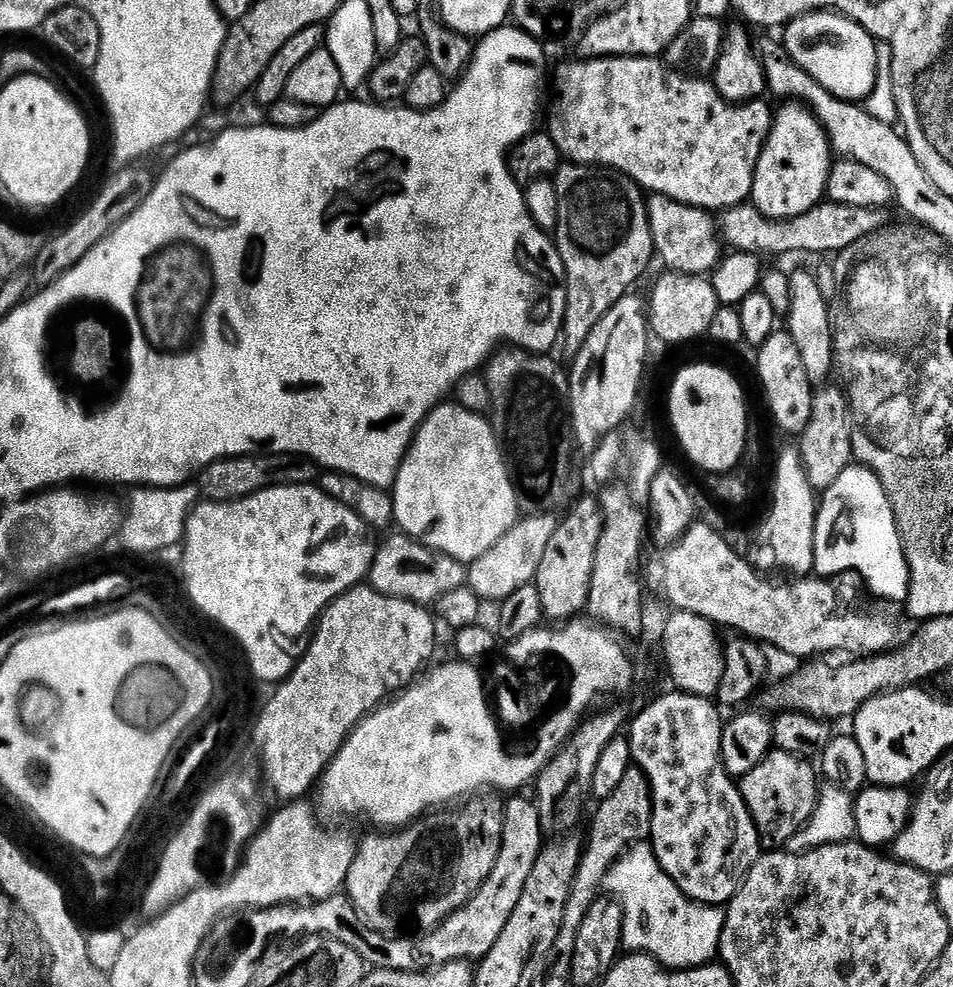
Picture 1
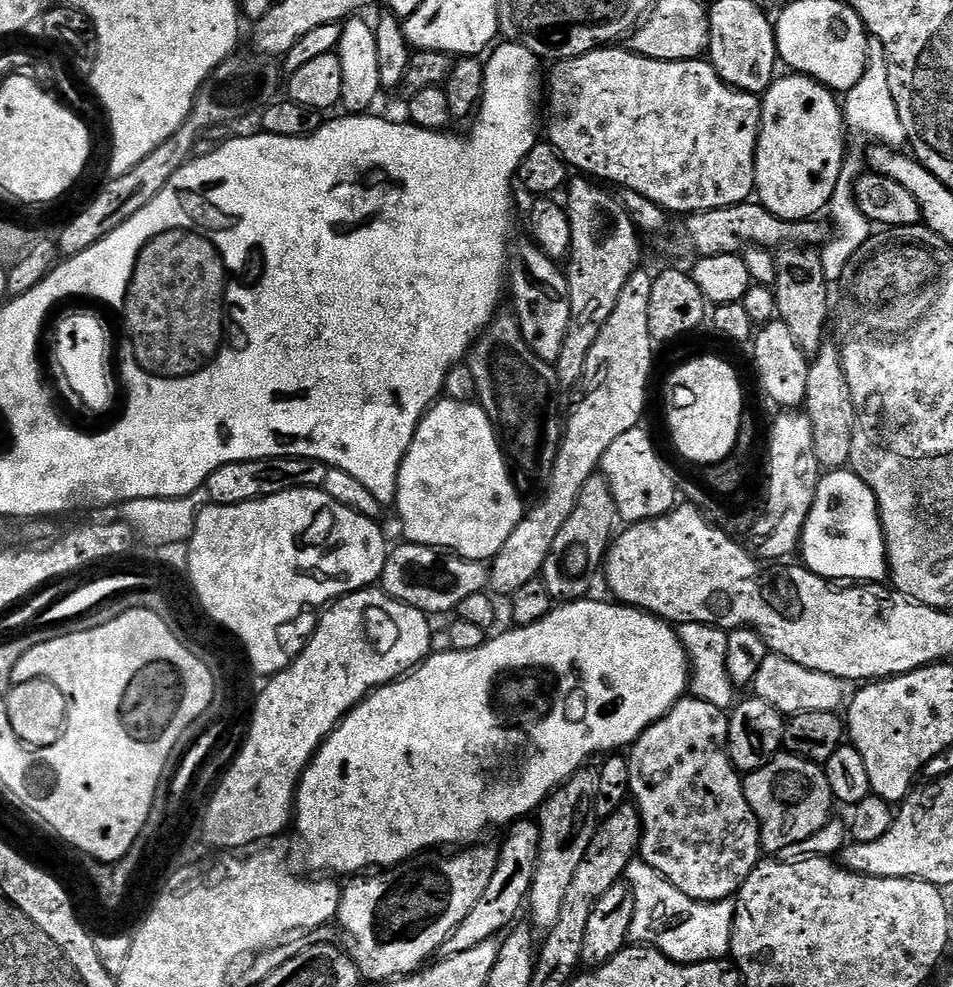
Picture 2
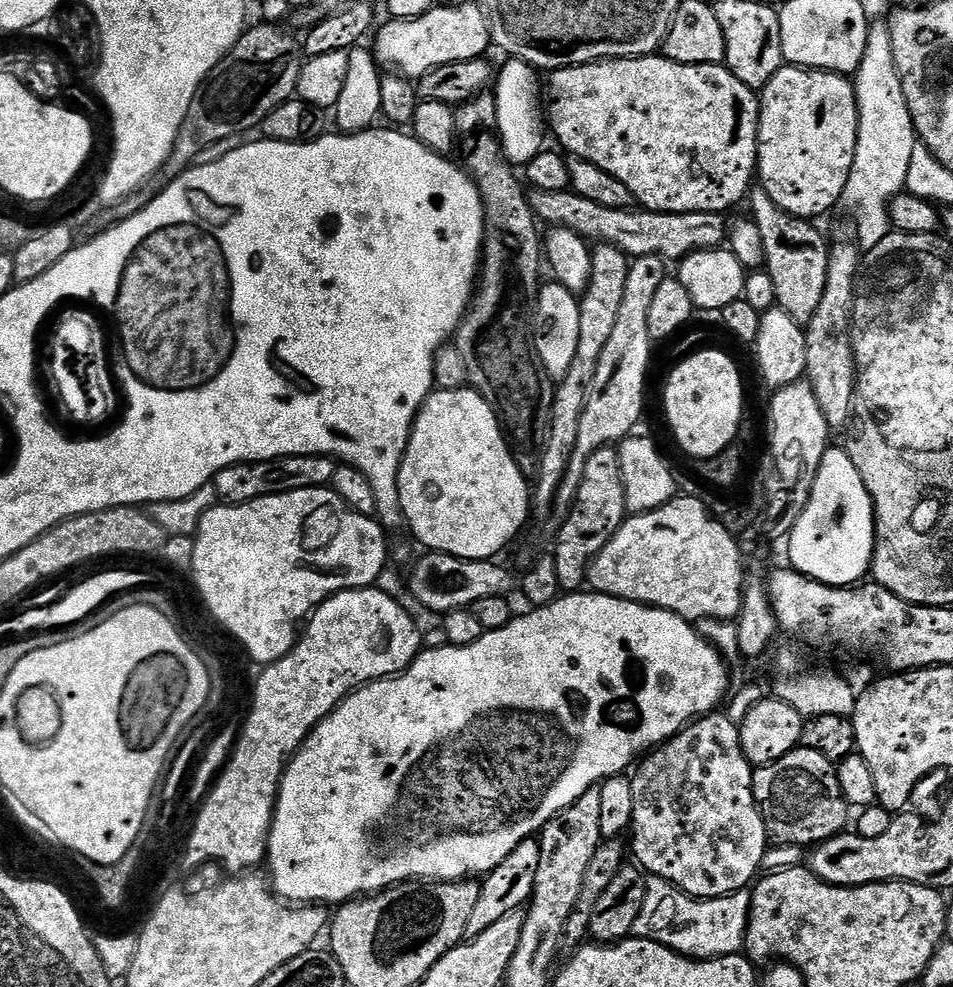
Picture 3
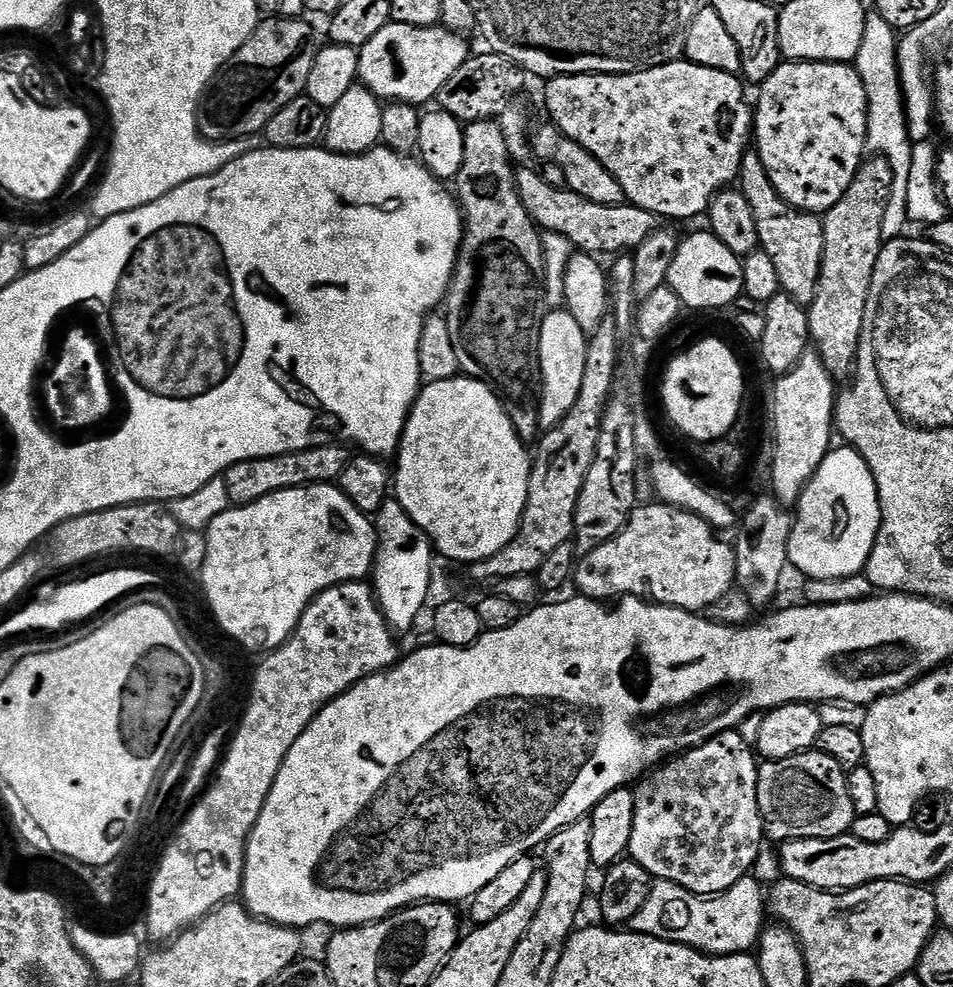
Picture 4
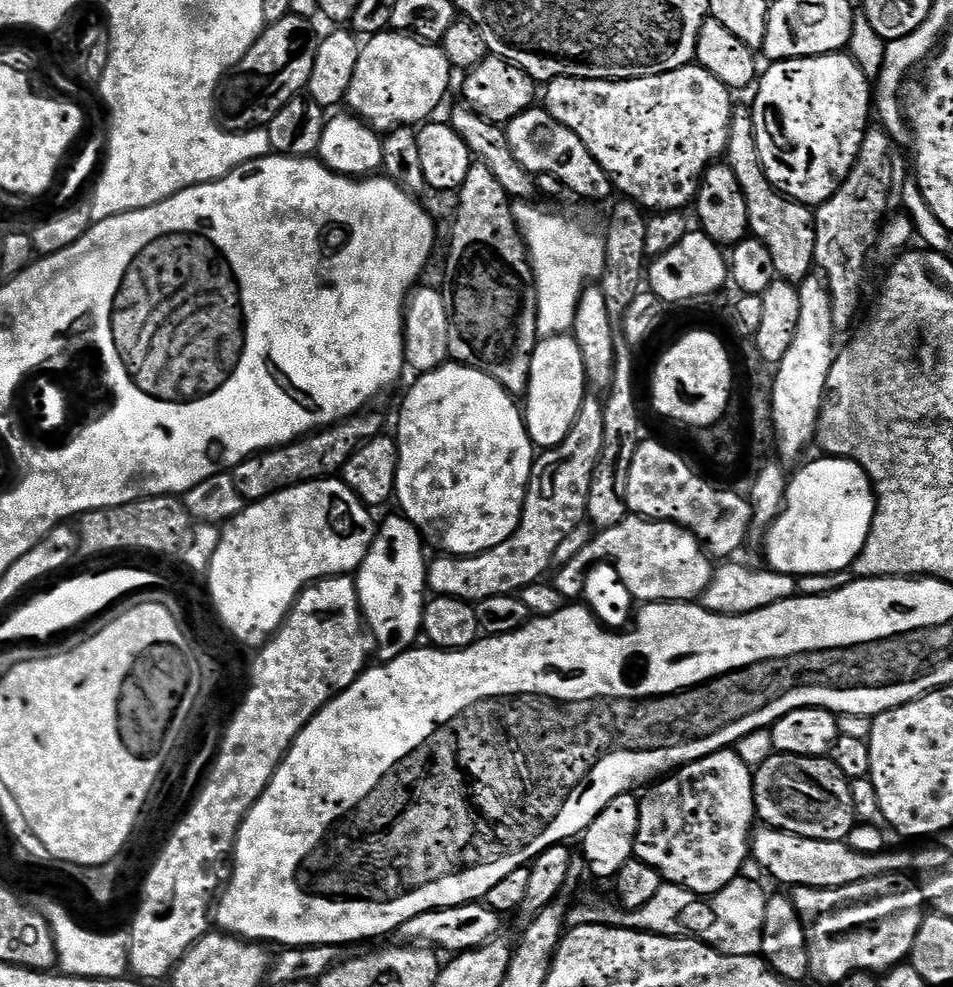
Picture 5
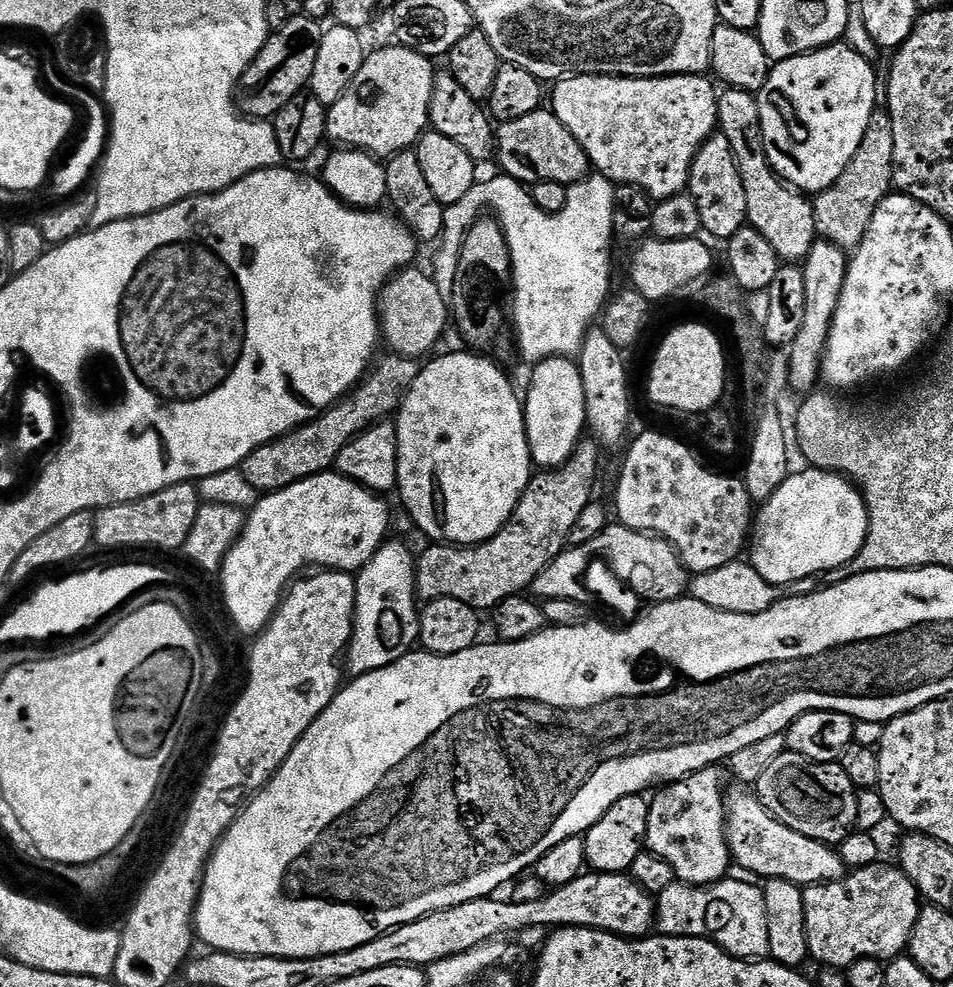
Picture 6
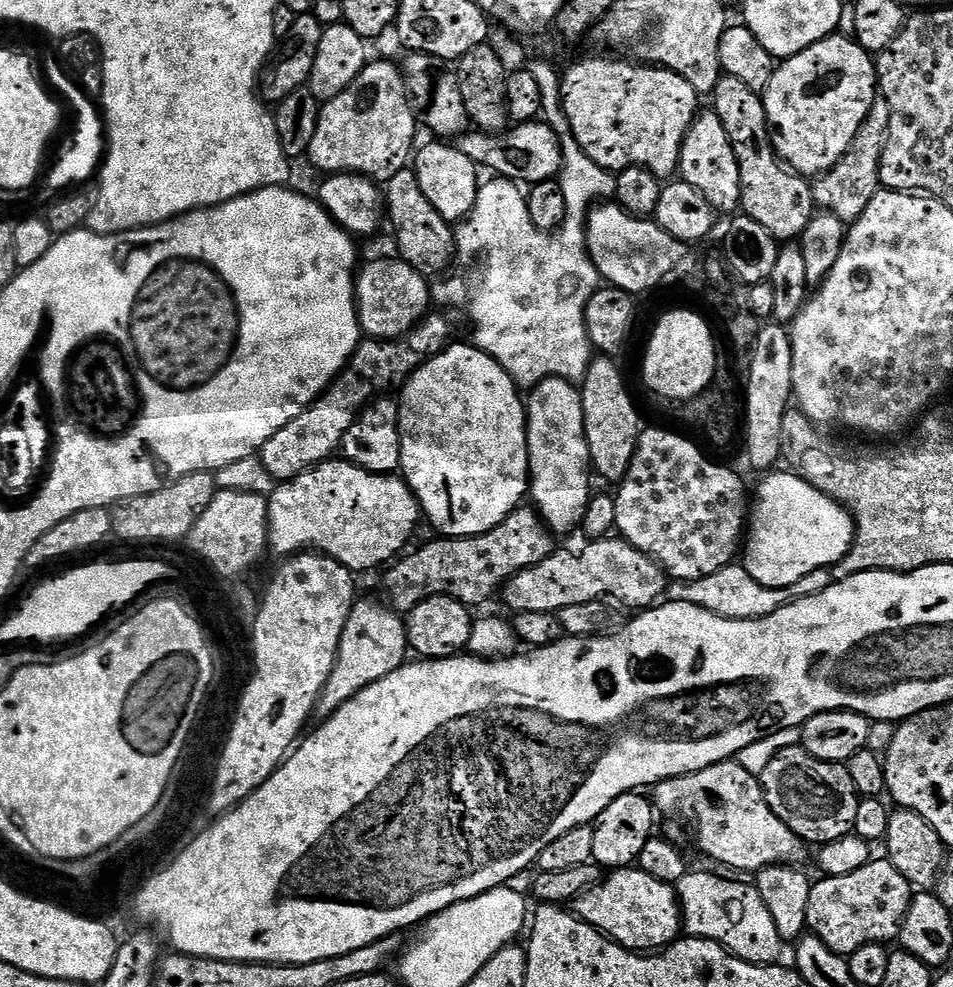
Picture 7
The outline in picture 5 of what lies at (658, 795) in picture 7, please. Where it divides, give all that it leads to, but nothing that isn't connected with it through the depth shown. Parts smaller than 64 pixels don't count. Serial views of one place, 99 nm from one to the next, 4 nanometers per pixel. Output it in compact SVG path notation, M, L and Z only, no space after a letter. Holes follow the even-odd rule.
M761 827L750 841L750 856L760 868L765 868L780 884L797 884L800 890L806 888L845 888L875 876L901 874L914 864L914 856L908 852L875 852L862 854L856 852L842 840L808 840L781 832L779 828Z

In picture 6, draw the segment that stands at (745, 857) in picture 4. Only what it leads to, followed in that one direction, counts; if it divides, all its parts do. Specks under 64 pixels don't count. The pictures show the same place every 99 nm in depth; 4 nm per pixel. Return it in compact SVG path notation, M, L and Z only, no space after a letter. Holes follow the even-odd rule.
M719 767L703 768L683 776L681 780L673 780L661 787L656 797L651 797L646 818L646 838L644 843L647 851L658 854L662 862L670 862L677 881L693 886L707 886L725 879L729 875L730 853L726 835L726 787L724 776Z

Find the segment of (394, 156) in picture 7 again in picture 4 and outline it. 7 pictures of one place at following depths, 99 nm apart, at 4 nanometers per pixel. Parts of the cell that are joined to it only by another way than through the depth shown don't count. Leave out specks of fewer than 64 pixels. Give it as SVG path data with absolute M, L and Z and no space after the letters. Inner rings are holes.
M387 24L385 28L378 30L378 34L374 34L374 38L370 38L370 42L366 42L364 47L359 49L359 83L370 89L381 101L424 106L427 100L435 101L439 97L442 86L446 86L450 74L454 74L458 66L468 61L470 49L464 40L467 39L461 33L443 26L419 28L405 24Z

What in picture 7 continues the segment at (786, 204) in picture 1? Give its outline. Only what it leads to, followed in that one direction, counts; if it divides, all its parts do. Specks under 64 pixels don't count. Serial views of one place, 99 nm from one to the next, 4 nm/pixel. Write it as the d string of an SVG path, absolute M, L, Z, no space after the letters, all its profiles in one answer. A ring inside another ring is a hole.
M833 34L824 40L814 42L806 50L787 57L781 64L784 65L781 68L779 65L773 71L768 87L762 93L764 109L766 110L766 118L768 119L768 127L772 138L772 148L776 151L776 155L780 157L781 161L788 165L791 171L799 172L805 178L822 176L824 173L830 171L848 153L848 147L854 142L854 138L858 134L862 122L866 122L866 114L870 114L870 106L874 106L874 102L878 98L878 77L873 57L861 44L857 44L855 39L849 38L847 35Z

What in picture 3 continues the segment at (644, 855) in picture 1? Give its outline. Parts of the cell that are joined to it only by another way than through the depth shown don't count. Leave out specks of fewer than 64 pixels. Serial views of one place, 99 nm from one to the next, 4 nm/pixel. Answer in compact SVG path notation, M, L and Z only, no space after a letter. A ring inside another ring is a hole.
M649 879L646 902L642 902L642 914L634 922L632 936L653 940L667 948L673 948L681 956L698 960L715 960L717 956L735 956L744 947L744 935L748 929L748 911L752 905L751 891L731 892L717 900L698 900L694 896L667 884L665 880Z

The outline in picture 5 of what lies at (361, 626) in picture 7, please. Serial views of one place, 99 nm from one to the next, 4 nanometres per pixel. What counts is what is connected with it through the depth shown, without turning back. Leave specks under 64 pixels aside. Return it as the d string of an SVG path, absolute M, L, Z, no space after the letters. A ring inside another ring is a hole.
M403 514L388 516L376 529L372 549L354 573L356 596L371 639L380 647L381 661L398 658L421 639L426 611L429 557L424 557L425 537Z

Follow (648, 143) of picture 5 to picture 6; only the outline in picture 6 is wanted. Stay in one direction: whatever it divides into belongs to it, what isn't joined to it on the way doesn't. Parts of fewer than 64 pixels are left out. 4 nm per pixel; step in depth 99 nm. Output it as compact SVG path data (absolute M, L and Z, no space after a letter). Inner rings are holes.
M704 74L698 76L650 76L647 78L635 76L569 76L567 80L555 81L553 88L556 89L550 92L550 110L558 118L558 122L562 122L562 126L566 126L566 130L570 130L570 134L574 134L574 138L578 138L582 150L586 150L589 165L599 175L611 180L617 186L633 184L634 187L641 188L642 191L648 193L653 201L659 202L671 196L679 196L687 189L688 175L698 150L717 131L718 106L716 105L716 97L718 88L711 79L708 81L708 78Z

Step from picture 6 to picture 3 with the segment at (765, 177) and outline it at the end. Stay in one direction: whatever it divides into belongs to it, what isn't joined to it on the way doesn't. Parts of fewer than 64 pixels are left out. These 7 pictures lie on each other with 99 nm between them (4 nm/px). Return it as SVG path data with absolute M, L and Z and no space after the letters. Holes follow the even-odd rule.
M756 186L750 192L752 212L750 219L762 230L762 246L764 247L764 268L770 274L770 282L774 282L776 304L794 322L807 326L810 318L818 310L822 302L822 294L826 290L826 274L828 273L829 241L815 228L811 219L792 216L782 210L766 194L762 186Z

